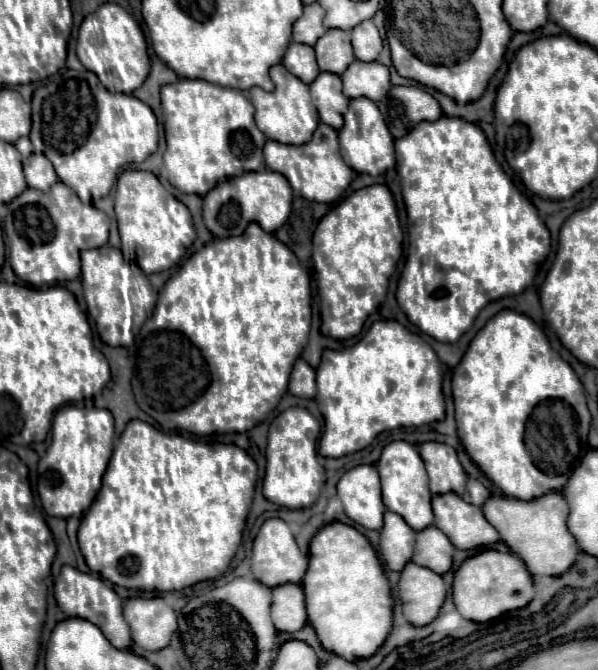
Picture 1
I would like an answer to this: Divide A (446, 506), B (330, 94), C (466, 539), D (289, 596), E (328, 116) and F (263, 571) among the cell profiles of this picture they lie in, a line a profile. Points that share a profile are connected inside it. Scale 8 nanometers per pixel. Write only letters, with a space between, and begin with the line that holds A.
A C
B E
D
F

